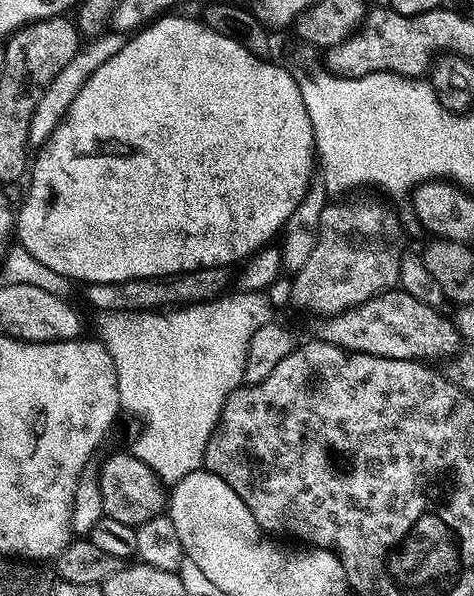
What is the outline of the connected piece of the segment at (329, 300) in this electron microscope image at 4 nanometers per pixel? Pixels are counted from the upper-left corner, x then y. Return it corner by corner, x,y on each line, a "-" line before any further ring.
329,203
321,211
321,227
317,247
313,255
294,274
295,282
291,285
291,301
299,309
312,313
318,319
330,319
346,312
347,309
365,303
371,297
377,297
399,284
399,225
377,205
335,205

